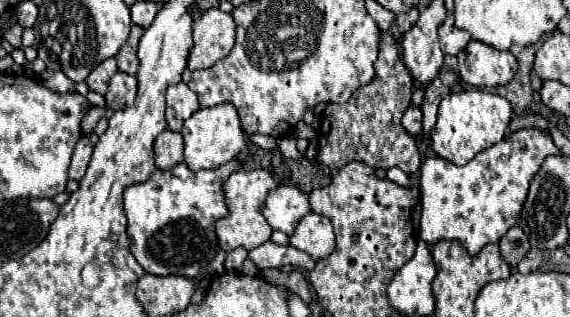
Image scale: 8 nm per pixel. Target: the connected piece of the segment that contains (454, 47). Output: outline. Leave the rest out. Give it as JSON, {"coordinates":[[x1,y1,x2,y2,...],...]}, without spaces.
{"coordinates":[[444,22,440,26,438,38,440,38,442,52,450,54,450,56,458,56,458,52,462,52,466,48,466,44,470,42,470,34,456,28,452,22]]}

